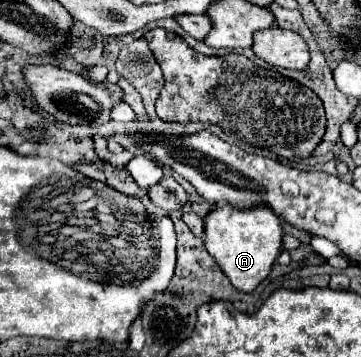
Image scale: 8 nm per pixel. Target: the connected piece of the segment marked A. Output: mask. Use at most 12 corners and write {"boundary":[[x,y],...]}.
{"boundary":[[217,204],[205,248],[237,290],[253,292],[283,252],[267,204]]}

